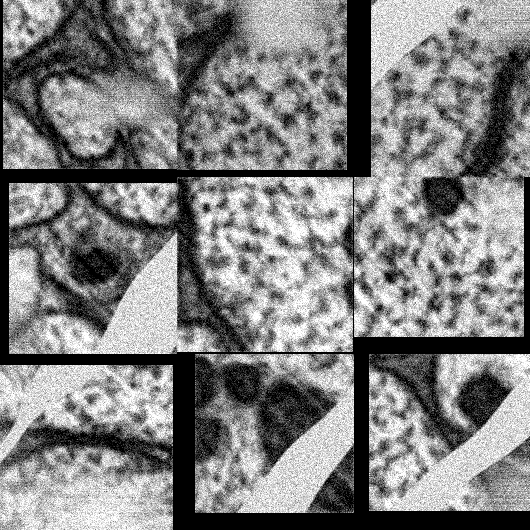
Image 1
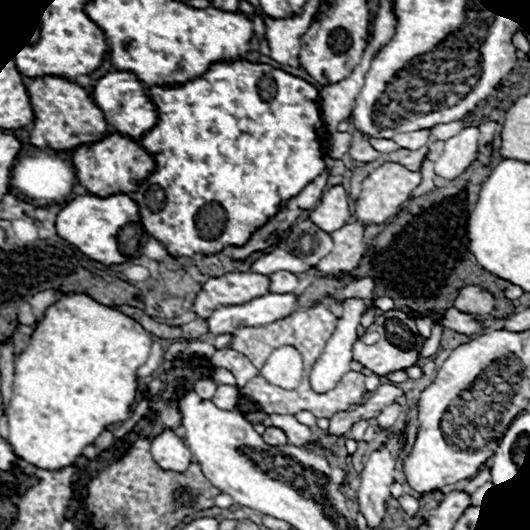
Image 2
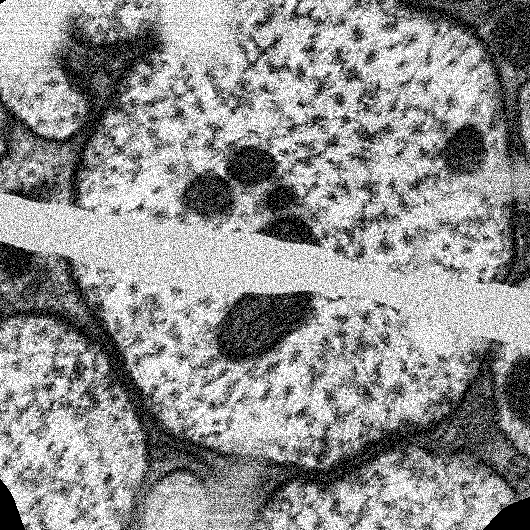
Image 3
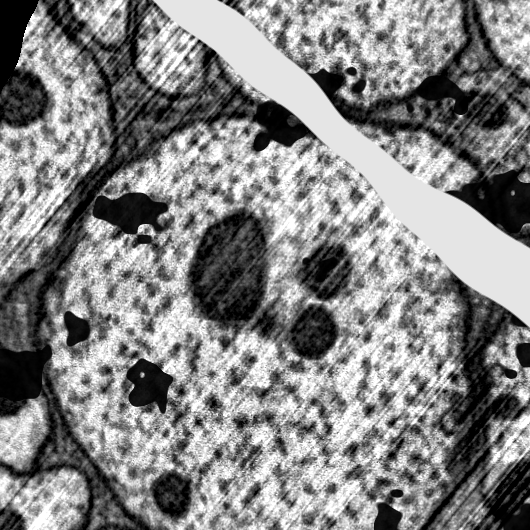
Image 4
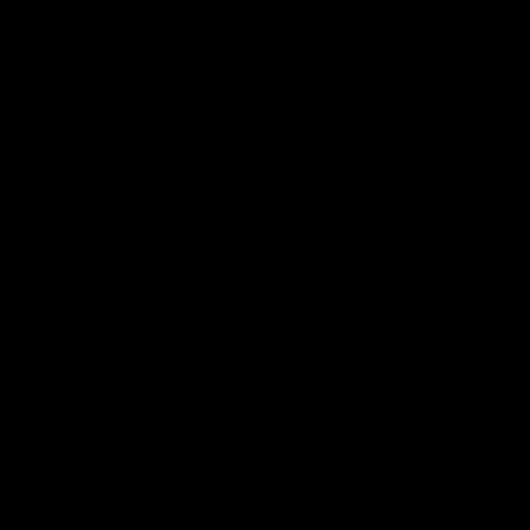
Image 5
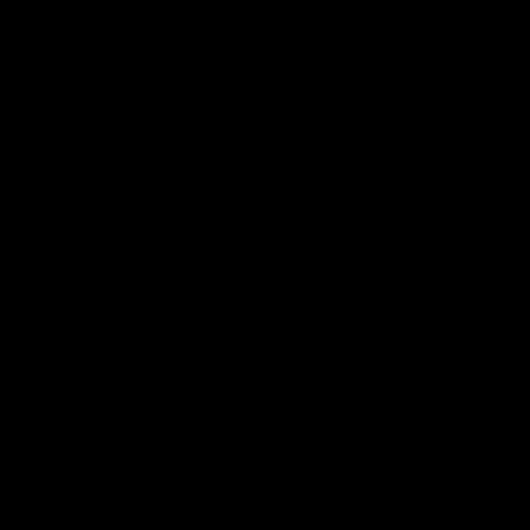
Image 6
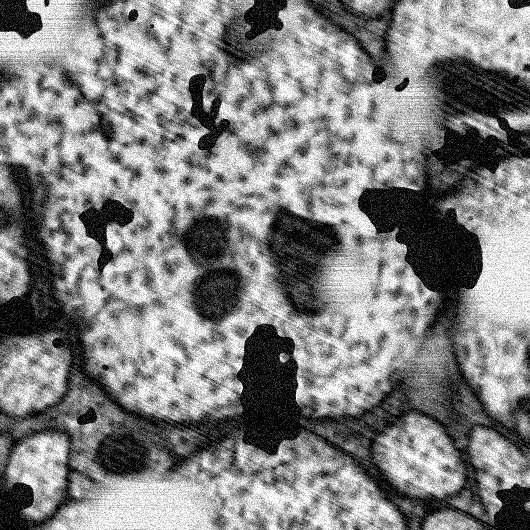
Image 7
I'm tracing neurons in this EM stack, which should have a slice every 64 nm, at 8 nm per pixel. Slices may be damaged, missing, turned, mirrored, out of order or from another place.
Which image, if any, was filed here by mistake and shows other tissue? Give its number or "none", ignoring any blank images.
2

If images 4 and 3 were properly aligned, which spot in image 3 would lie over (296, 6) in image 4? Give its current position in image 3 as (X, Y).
(85, 469)

